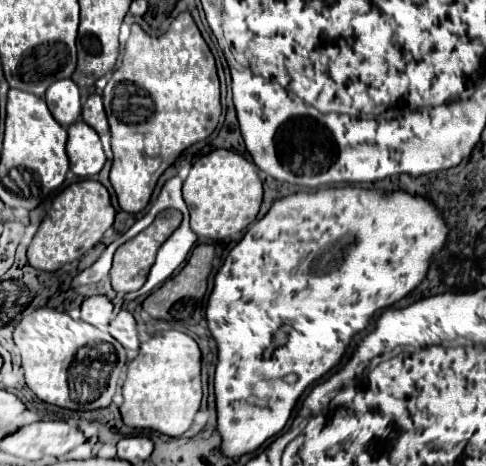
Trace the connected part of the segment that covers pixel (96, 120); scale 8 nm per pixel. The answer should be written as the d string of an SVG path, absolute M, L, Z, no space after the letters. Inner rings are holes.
M92 94L86 104L82 106L82 120L86 124L90 124L96 134L100 136L100 144L103 146L110 146L110 130L106 114L104 114L104 106L102 106L102 98L98 94ZM104 135L109 135L102 138Z

